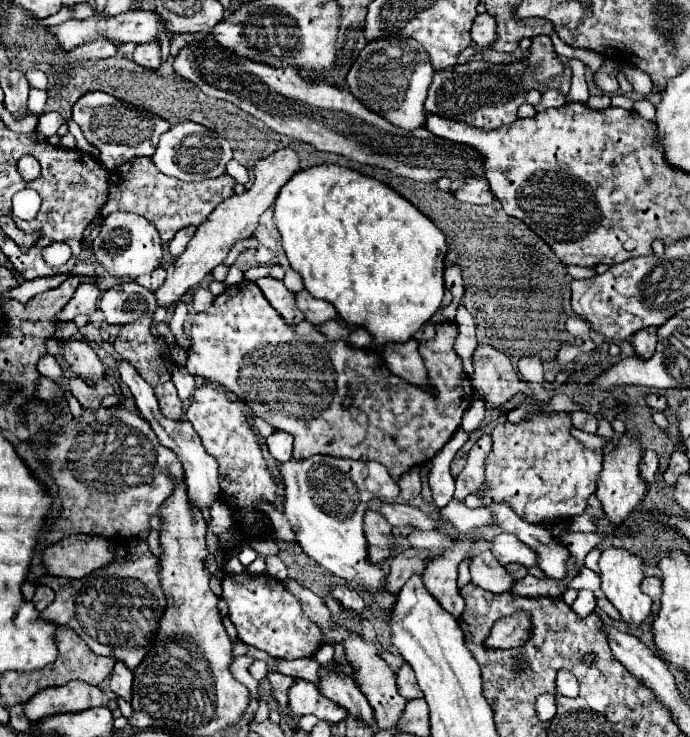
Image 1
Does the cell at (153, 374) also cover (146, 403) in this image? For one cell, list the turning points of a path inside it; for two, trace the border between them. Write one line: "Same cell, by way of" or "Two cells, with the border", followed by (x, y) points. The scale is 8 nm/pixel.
Two cells, with the border (118, 359), (131, 363), (139, 372), (139, 375), (151, 385), (158, 399), (161, 411), (163, 415), (167, 416), (167, 419), (184, 419)

